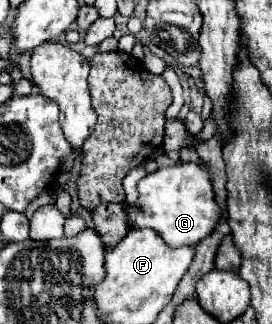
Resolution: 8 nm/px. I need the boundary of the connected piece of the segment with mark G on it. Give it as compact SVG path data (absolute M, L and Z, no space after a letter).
M175 163L171 167L161 167L155 173L143 177L137 185L139 201L137 211L129 211L131 227L151 227L155 229L169 247L195 245L205 239L217 227L223 209L219 207L213 191L211 171L203 163Z

